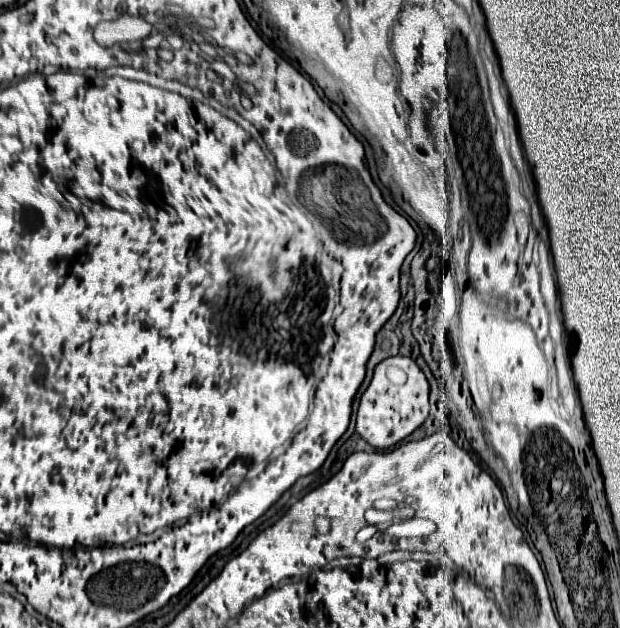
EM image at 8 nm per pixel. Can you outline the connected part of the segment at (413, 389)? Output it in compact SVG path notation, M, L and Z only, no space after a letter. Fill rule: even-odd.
M395 355L383 359L373 373L371 385L361 397L359 411L357 411L355 431L361 435L367 443L371 443L377 449L389 449L407 435L411 435L417 427L423 425L423 421L429 415L429 383L419 369L419 365L411 357ZM397 367L403 371L403 381L393 381L389 375L389 369Z

